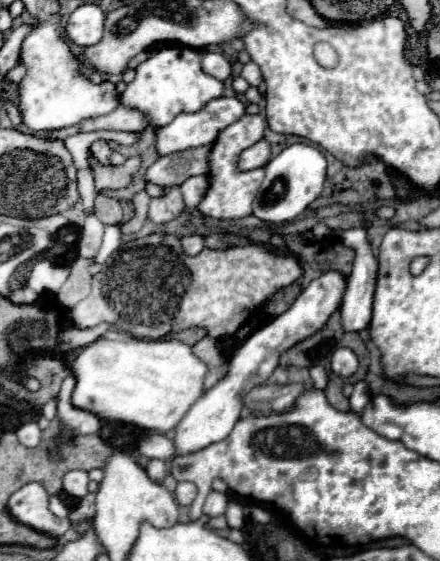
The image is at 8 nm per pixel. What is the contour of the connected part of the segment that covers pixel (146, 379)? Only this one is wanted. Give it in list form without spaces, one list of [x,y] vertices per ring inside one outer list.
[[[129,334],[127,338],[123,335],[122,341],[116,339],[102,336],[80,350],[72,364],[76,376],[72,404],[94,412],[102,420],[170,432],[190,404],[202,396],[206,366],[192,354],[190,346],[178,340],[140,340]]]

